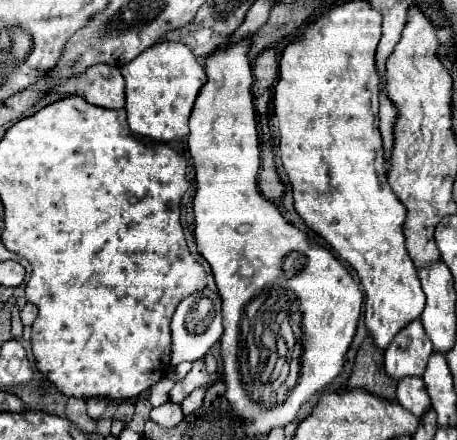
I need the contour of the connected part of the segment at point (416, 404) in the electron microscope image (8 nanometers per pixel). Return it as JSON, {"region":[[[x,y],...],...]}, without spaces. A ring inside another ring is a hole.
{"region":[[[404,378],[398,382],[396,398],[400,406],[404,406],[408,412],[412,412],[416,418],[422,418],[432,406],[430,396],[426,392],[422,378]]]}

